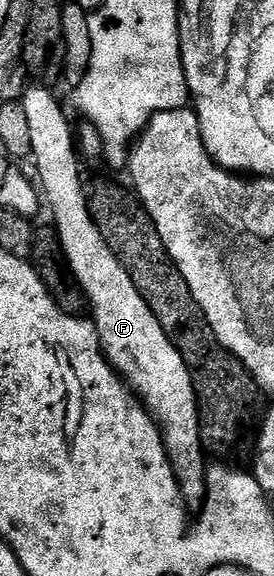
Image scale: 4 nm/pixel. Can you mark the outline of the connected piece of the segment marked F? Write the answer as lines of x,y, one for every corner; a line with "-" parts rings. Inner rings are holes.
31,84
31,87
21,95
21,101
25,108
25,117
29,120
29,133
33,140
31,153
33,163
35,162
34,177
45,199
46,209
47,206
51,209
50,221
54,225
56,234
59,235
59,243
63,249
63,256
67,260
67,268
87,298
89,314
95,323
95,331
99,334
99,346
107,357
107,363
127,383
128,390
146,406
148,414
163,431
167,459
171,461
171,467
175,470
175,478
179,481
184,499
188,503
202,503
207,496
209,466
208,463
203,463
205,447
203,435
199,429
199,398
195,394
196,379
193,377
193,371
188,366
183,351
171,343
165,328
161,328
157,316
153,316
149,304
145,304
126,268
105,244
101,232
91,219
91,212
87,207
88,191
85,189
85,182
83,186
82,180
79,179
81,158
77,153
77,138
73,133
73,126
67,123
67,114
63,111
62,104
47,90
50,89
46,85

